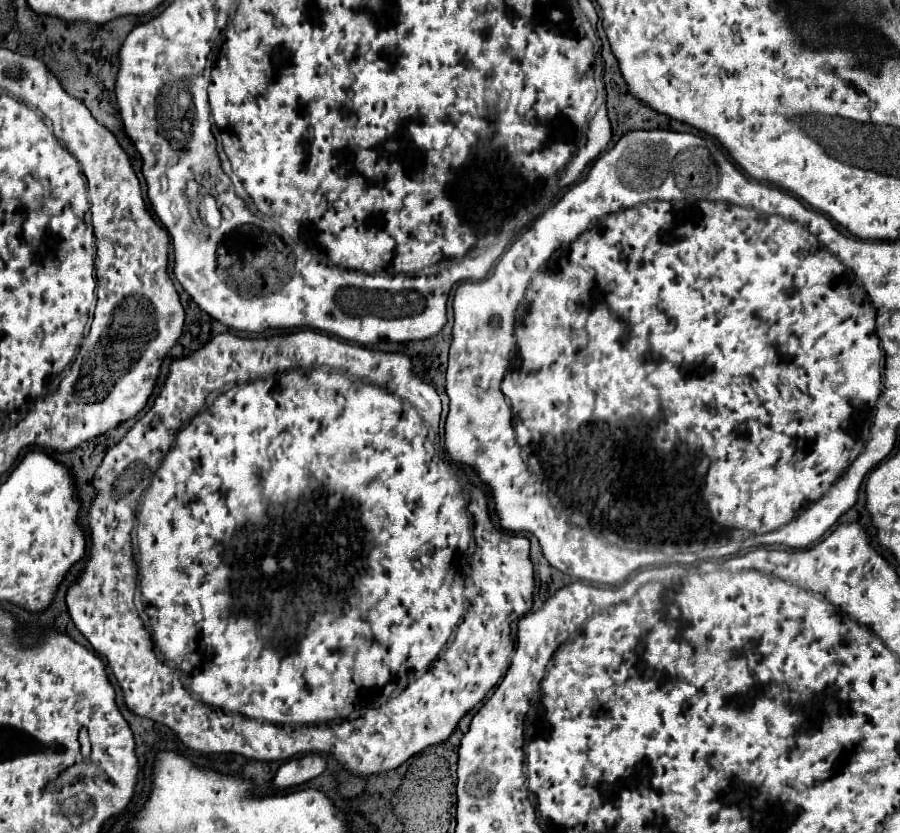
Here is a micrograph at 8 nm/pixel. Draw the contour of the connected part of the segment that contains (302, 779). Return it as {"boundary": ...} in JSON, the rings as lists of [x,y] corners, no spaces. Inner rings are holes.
{"boundary":[[[304,755],[286,761],[272,777],[274,789],[290,789],[318,777],[326,769],[326,761],[320,755]]]}

